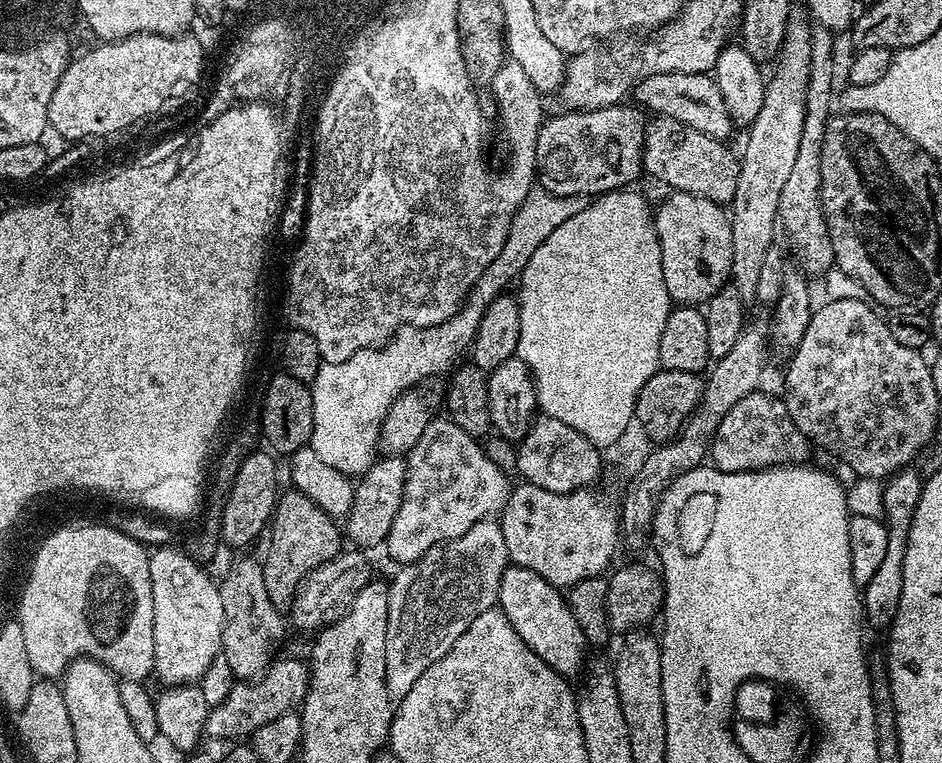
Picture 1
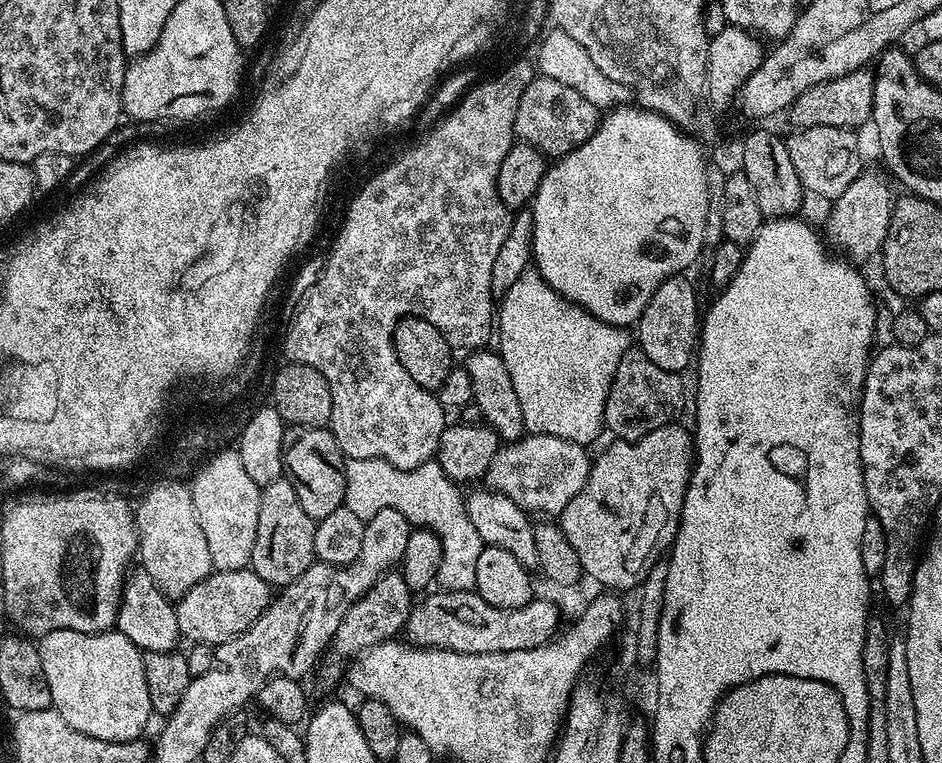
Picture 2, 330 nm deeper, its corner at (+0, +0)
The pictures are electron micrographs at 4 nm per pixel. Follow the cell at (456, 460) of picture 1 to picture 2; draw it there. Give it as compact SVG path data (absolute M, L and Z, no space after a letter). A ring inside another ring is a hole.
M525 435L523 438L505 443L490 462L486 477L487 487L493 492L506 494L519 508L529 514L552 512L558 514L586 486L586 478L592 469L589 449L553 436Z

